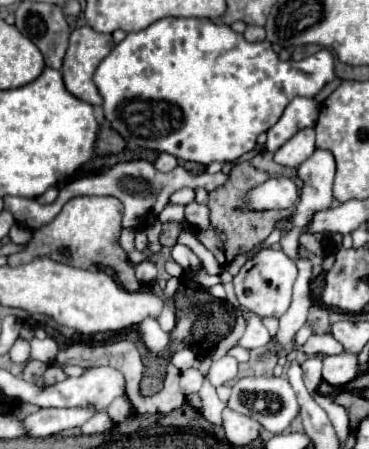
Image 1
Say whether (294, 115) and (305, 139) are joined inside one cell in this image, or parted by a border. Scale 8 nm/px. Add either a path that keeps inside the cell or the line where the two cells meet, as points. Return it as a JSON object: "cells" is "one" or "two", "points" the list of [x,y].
{"cells":"two","points":[[274,154],[297,131],[309,127],[314,128]]}

